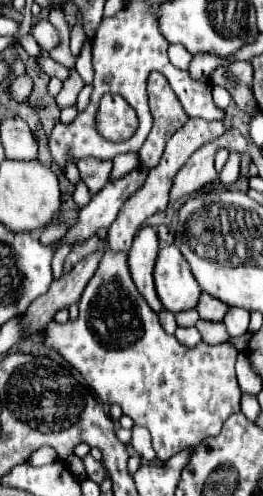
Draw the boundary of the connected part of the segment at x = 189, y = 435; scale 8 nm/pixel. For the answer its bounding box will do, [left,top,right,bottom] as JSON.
[45,239,241,461]

